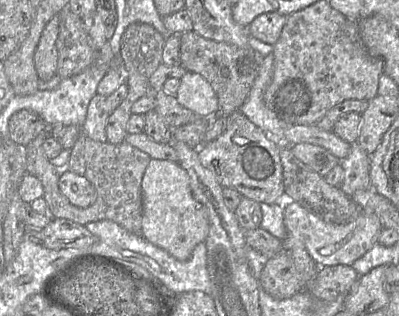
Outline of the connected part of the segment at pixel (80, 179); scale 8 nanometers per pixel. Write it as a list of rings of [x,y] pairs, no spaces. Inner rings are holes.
[[[67,168],[61,169],[58,186],[69,202],[77,207],[87,208],[96,199],[94,186],[85,177]]]

